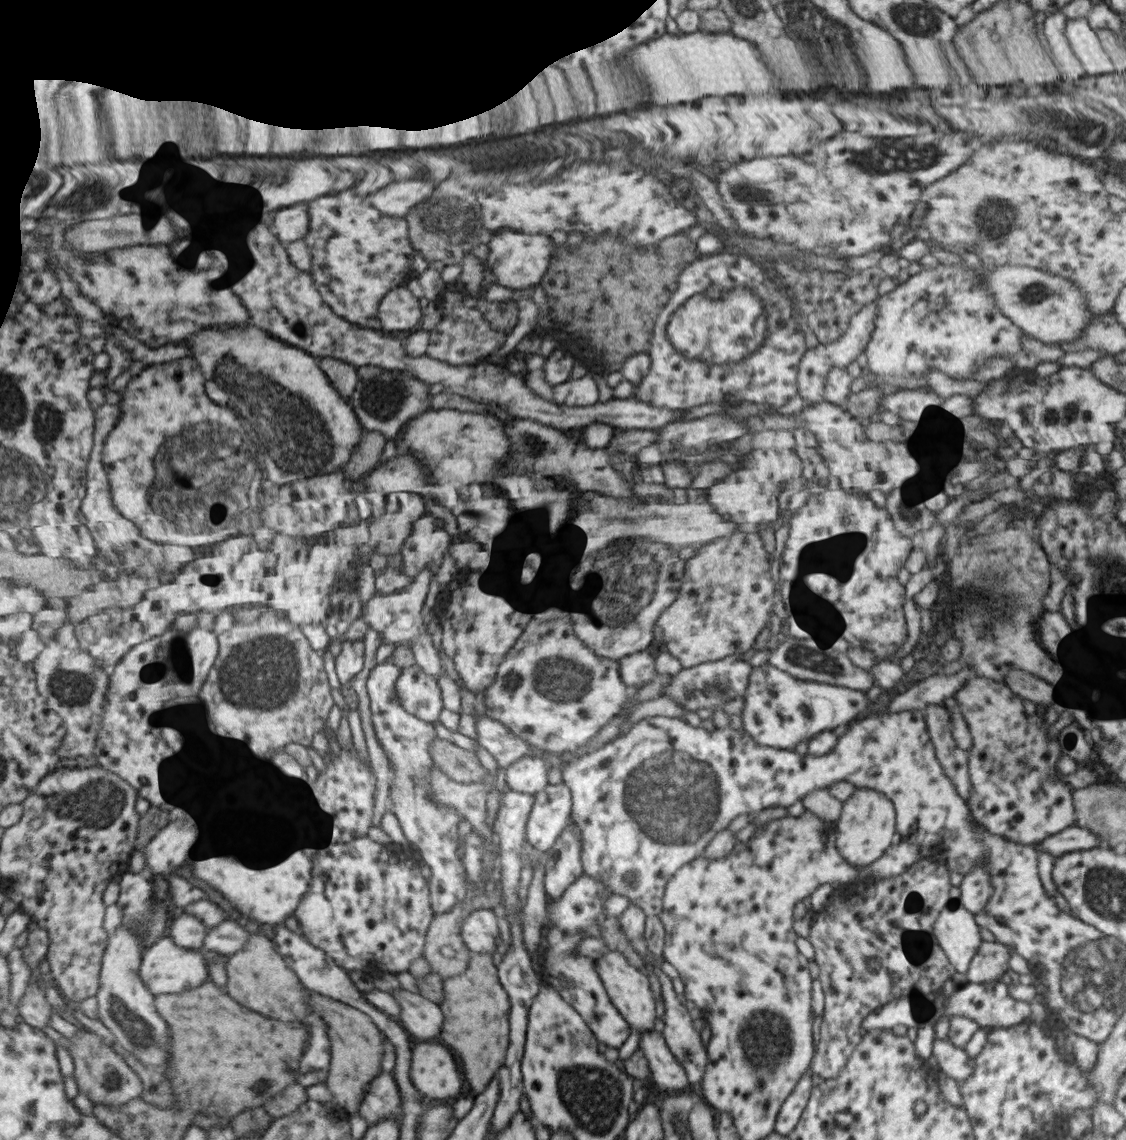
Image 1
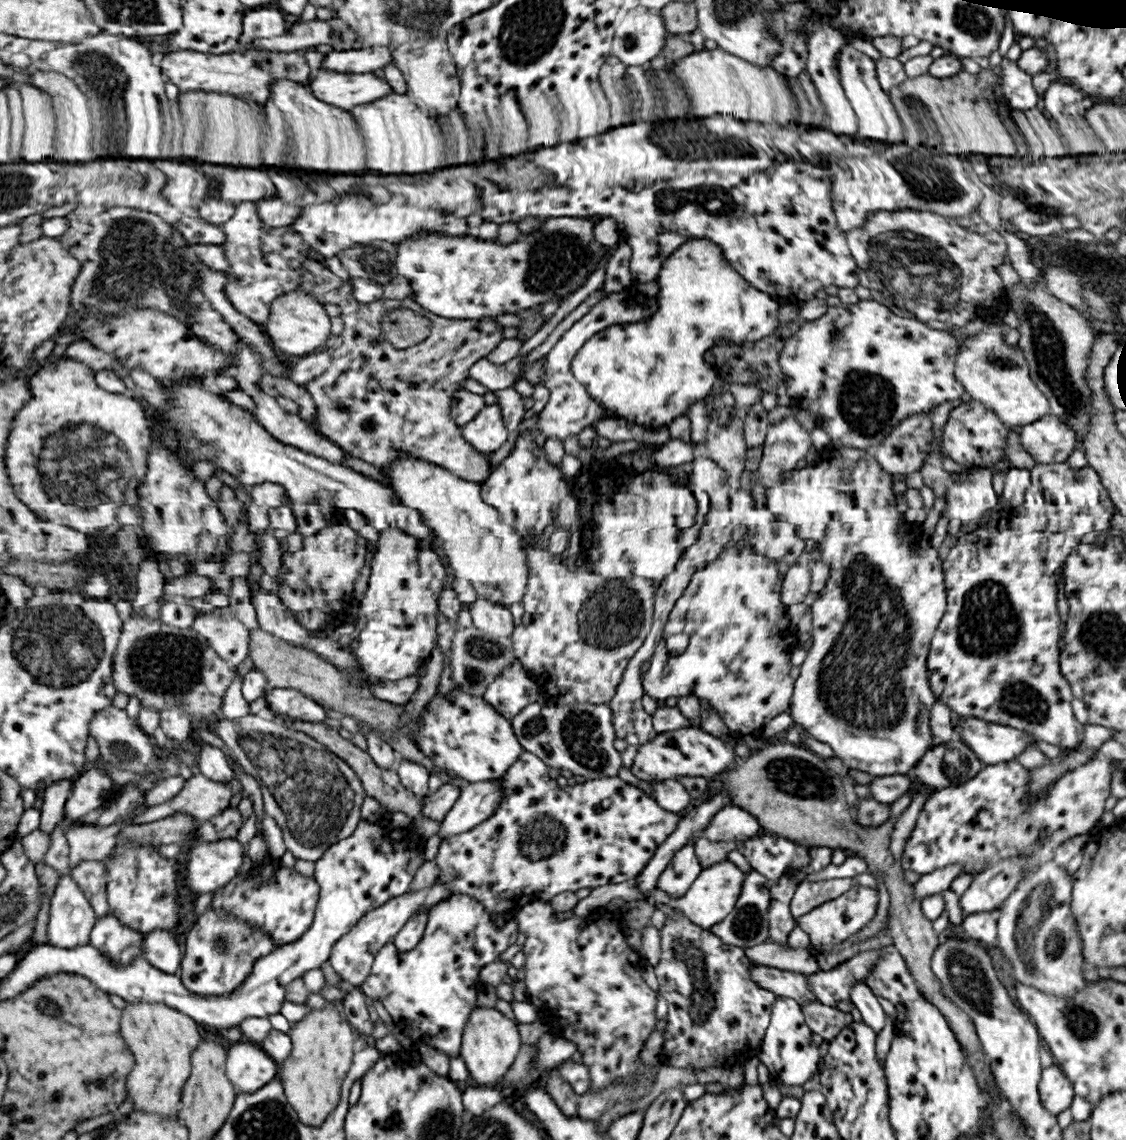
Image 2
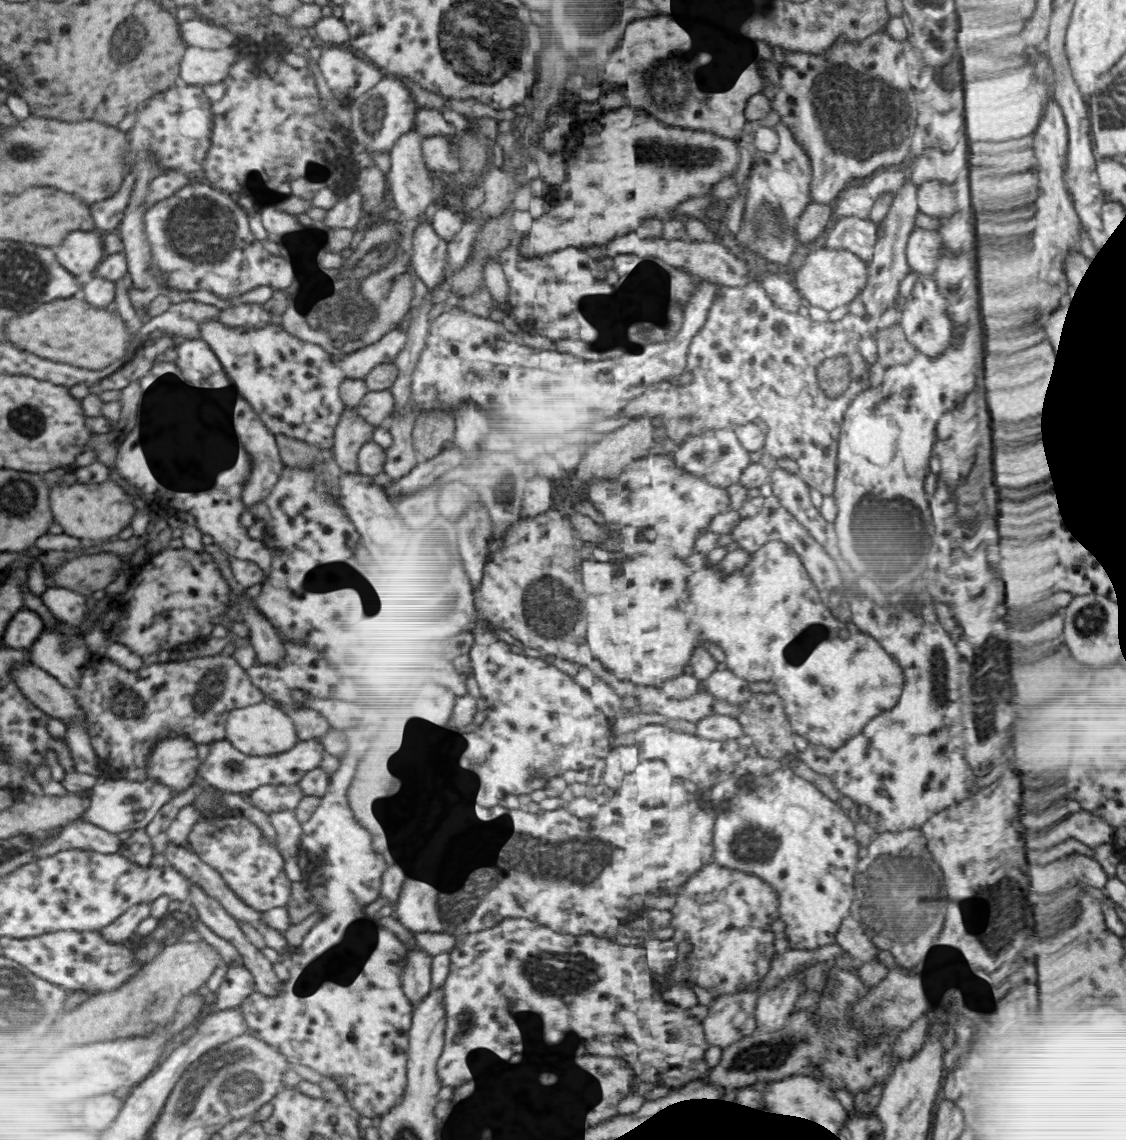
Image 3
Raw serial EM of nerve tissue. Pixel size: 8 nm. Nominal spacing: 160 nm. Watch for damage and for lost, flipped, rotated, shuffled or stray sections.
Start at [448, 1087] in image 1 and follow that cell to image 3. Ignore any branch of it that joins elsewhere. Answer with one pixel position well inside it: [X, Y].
[81, 253]

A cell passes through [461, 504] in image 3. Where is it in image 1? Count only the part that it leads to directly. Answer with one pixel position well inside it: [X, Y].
[618, 592]

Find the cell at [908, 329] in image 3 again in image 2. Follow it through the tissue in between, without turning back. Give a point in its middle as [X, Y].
[327, 228]

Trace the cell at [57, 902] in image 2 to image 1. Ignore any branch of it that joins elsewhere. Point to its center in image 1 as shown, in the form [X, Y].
[187, 930]

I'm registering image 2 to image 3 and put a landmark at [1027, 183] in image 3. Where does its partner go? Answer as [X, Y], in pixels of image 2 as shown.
[213, 108]

